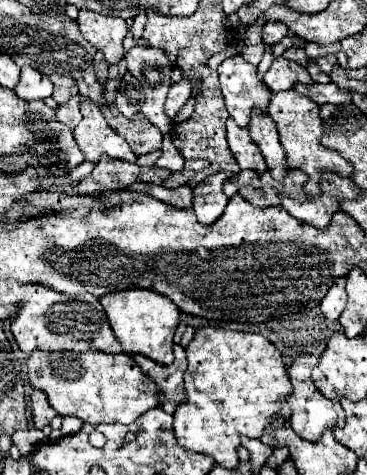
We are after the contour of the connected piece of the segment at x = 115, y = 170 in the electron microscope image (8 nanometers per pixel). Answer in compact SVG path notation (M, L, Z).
M101 155L101 159L95 163L95 169L91 171L91 175L83 177L77 183L77 191L83 195L99 195L103 191L121 191L135 181L161 185L163 179L169 177L169 173L171 171L167 171L167 169L139 167L135 163L127 163L127 161L119 161L119 159Z

